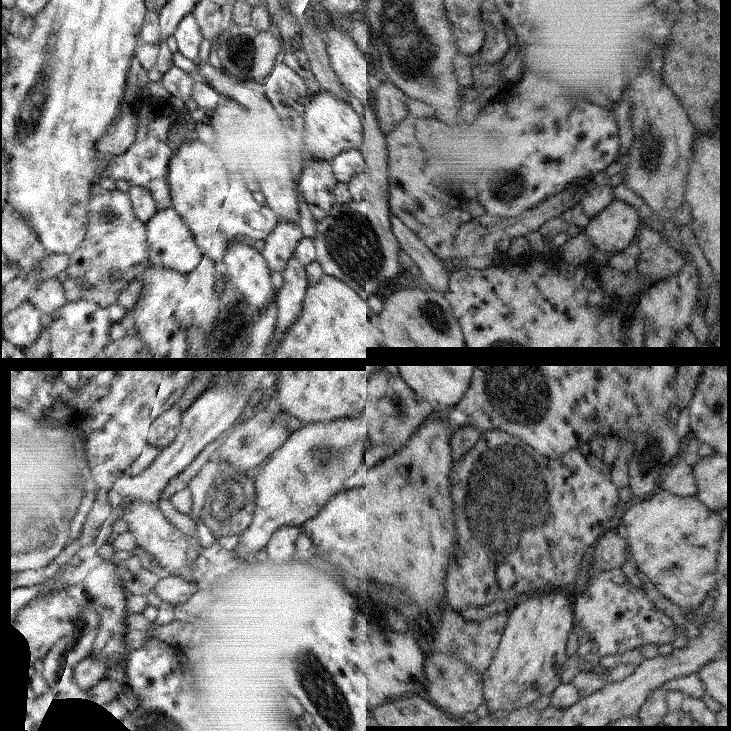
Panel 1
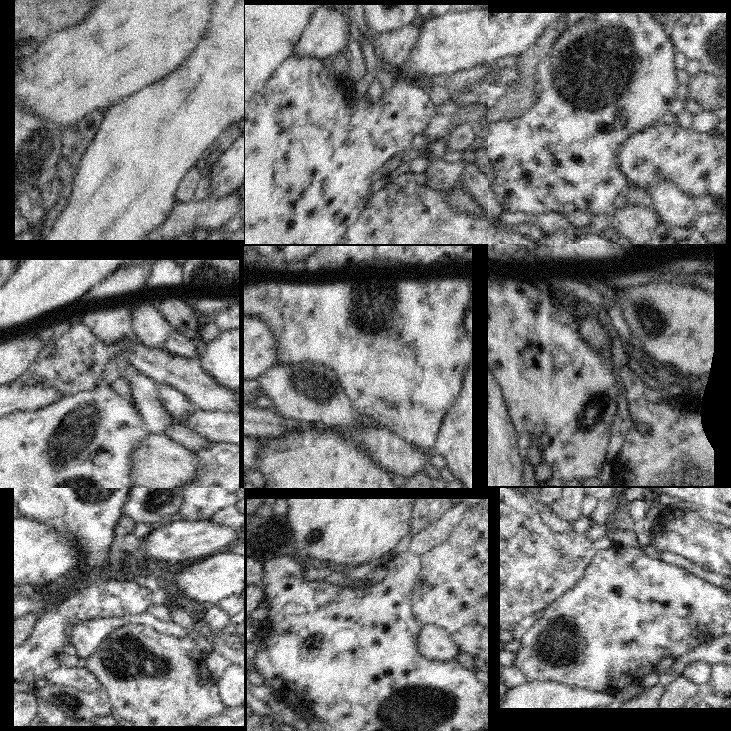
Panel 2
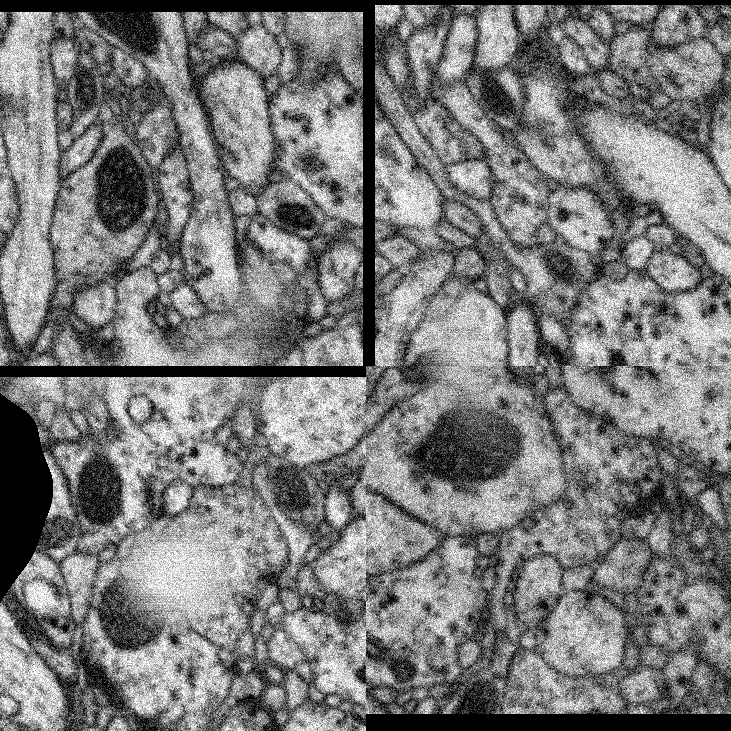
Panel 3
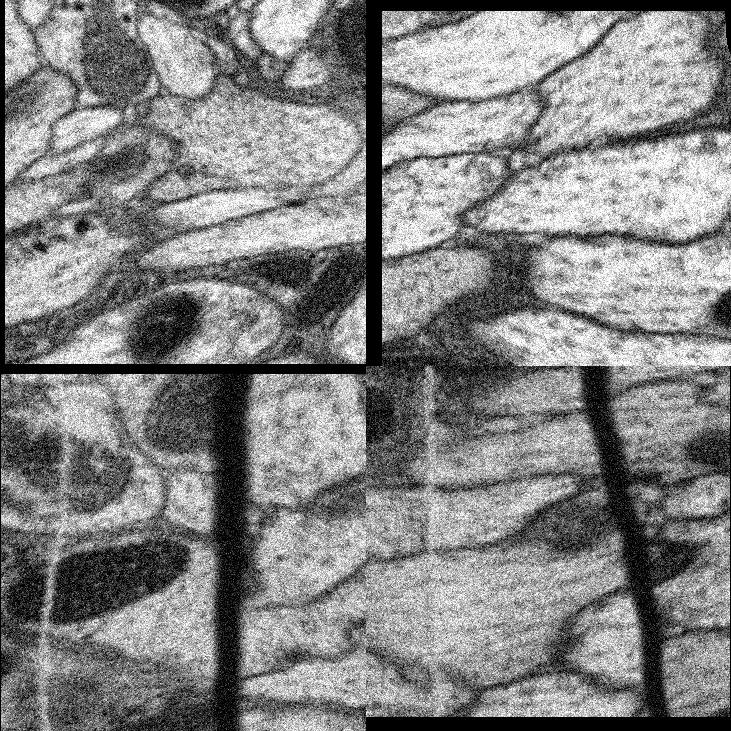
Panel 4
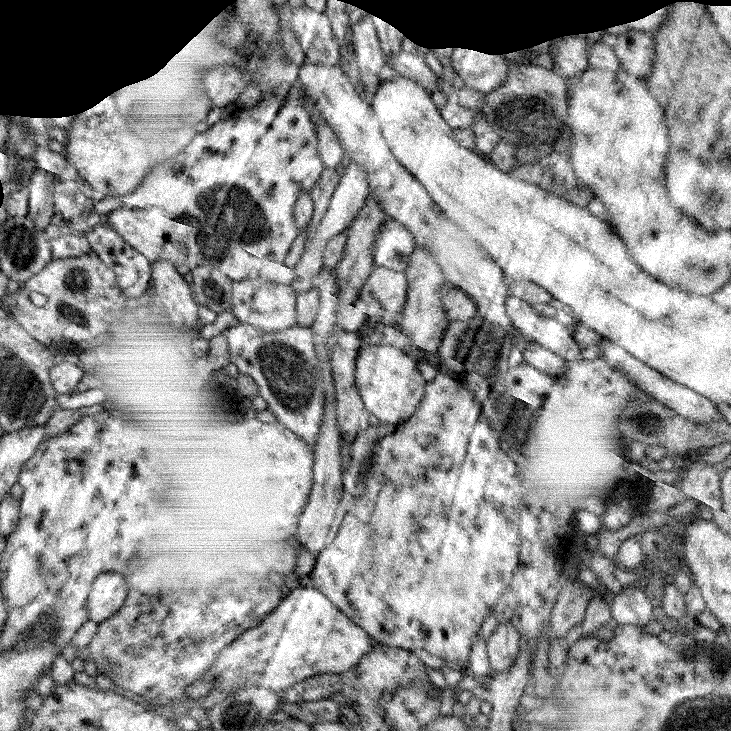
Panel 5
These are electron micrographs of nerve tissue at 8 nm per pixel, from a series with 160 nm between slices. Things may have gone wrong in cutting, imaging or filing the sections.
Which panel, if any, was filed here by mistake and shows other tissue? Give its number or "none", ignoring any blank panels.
4

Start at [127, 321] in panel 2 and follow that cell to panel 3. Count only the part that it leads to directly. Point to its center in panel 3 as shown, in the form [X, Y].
[475, 178]

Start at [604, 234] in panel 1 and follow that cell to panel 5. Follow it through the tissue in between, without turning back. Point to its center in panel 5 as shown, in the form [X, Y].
[550, 333]

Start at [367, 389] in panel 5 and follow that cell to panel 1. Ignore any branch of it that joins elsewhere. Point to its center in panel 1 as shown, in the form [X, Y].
[419, 329]

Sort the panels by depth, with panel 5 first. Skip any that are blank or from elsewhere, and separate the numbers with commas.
5, 2, 3, 1

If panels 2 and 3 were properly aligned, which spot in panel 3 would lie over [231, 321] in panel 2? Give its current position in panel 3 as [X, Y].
[504, 302]

